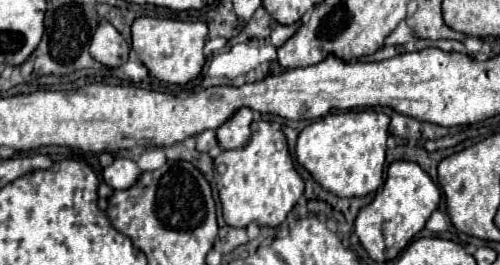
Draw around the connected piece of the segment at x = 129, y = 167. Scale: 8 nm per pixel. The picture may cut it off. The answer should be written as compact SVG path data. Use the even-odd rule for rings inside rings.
M121 157L103 169L103 181L113 189L129 189L137 181L139 173L141 169L137 167L135 161Z

